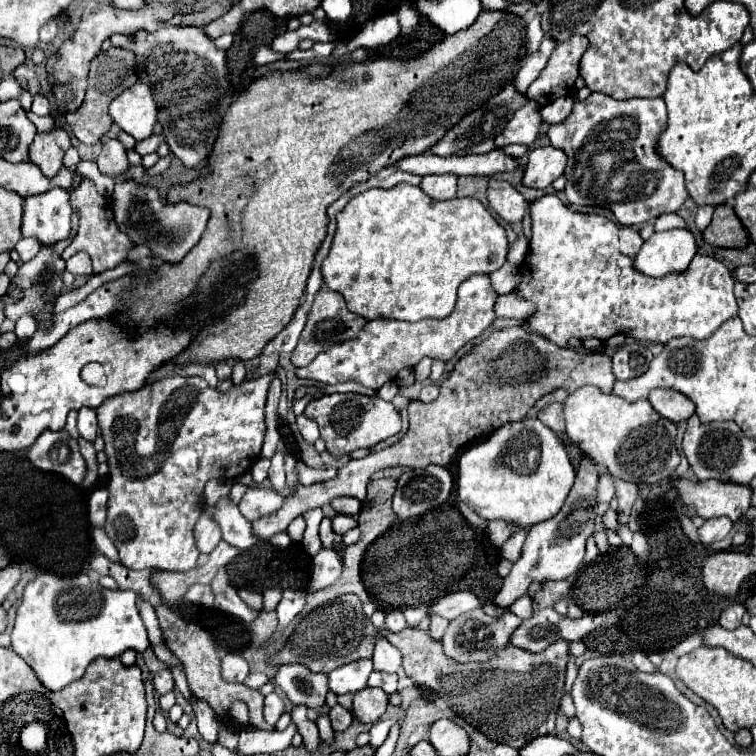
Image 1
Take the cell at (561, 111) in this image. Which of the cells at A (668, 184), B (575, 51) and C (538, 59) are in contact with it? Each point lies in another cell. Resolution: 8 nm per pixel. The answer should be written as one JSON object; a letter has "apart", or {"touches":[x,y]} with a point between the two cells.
{"A":{"touches":[562,120]},"B":{"touches":[555,100]},"C":"apart"}

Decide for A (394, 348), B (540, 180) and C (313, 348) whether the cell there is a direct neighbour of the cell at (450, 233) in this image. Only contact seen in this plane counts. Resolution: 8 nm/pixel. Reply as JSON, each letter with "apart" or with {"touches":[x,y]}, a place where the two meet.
{"A":{"touches":[432,317]},"B":"apart","C":{"touches":[345,302]}}

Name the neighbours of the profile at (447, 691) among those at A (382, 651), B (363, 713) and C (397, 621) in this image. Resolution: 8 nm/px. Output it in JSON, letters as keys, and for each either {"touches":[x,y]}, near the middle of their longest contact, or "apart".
{"A":{"touches":[394,645]},"B":"apart","C":{"touches":[395,632]}}

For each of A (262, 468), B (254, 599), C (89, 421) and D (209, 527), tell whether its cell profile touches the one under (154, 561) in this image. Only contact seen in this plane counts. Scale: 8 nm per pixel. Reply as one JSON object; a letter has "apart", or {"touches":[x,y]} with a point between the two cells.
{"A":{"touches":[253,463]},"B":"apart","C":{"touches":[96,418]},"D":{"touches":[194,535]}}

